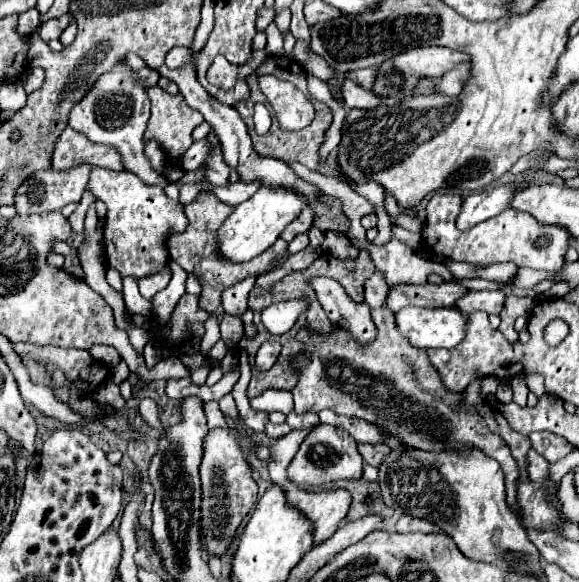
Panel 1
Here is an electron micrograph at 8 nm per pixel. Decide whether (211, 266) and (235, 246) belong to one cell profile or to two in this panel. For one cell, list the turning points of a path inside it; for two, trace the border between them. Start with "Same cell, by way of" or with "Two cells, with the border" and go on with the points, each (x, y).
Two cells, with the border (225, 221), (221, 223), (220, 229), (217, 231), (216, 249), (218, 256), (224, 257), (227, 261), (240, 263), (250, 261), (252, 258), (262, 254)

